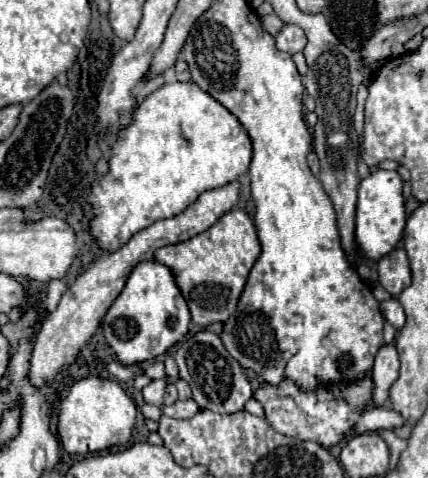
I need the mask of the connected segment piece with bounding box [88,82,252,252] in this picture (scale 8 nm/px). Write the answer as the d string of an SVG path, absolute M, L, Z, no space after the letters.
M194 82L164 84L154 90L132 114L132 122L116 132L108 172L90 186L90 228L88 234L104 252L122 248L136 232L148 228L156 220L182 214L196 198L212 188L220 188L238 180L248 172L252 160L252 144L242 124L220 102L212 100Z

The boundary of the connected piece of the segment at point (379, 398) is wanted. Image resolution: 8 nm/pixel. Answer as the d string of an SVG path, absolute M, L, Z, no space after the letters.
M384 344L376 356L374 356L374 396L372 396L372 404L374 406L382 406L388 400L388 390L394 384L396 376L398 376L398 352L392 344Z

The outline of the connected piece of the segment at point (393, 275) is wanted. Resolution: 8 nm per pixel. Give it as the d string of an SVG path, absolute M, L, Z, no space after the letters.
M394 248L378 260L378 278L392 296L398 296L410 284L410 266L404 248Z

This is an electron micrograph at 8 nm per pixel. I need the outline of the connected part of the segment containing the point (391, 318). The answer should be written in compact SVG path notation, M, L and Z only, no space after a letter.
M390 298L390 300L382 302L380 308L382 308L384 318L386 318L396 330L400 330L400 328L404 326L404 310L400 308L400 302L398 302L396 298Z

